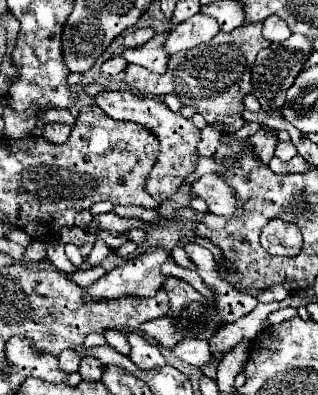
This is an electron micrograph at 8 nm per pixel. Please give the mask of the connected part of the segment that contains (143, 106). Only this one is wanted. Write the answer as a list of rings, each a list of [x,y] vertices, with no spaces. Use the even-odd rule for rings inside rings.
[[[103,91],[95,97],[97,105],[113,119],[119,121],[135,121],[139,125],[145,125],[151,129],[159,141],[161,141],[161,151],[159,159],[147,179],[147,191],[151,193],[153,199],[171,199],[185,183],[185,179],[195,171],[197,167],[197,141],[201,139],[201,131],[193,125],[191,119],[185,119],[181,113],[171,113],[167,105],[159,99],[147,99],[147,97],[137,97],[129,91]]]

